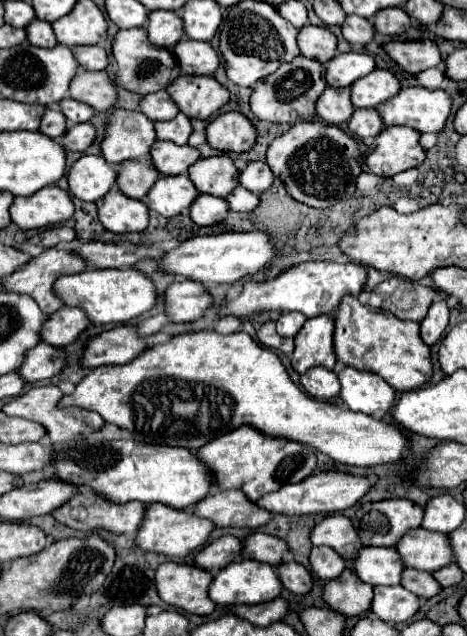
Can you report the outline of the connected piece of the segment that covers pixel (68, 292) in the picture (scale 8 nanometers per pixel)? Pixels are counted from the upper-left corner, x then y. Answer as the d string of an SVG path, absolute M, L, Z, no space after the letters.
M87 269L83 273L59 277L53 283L55 295L67 307L79 307L85 311L93 325L123 325L149 311L155 305L153 283L137 269Z

